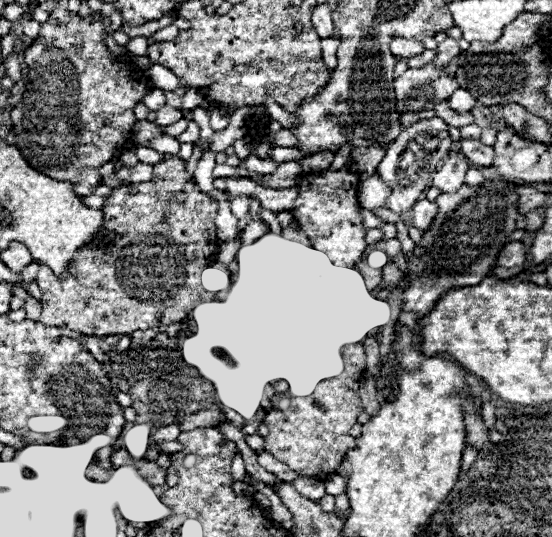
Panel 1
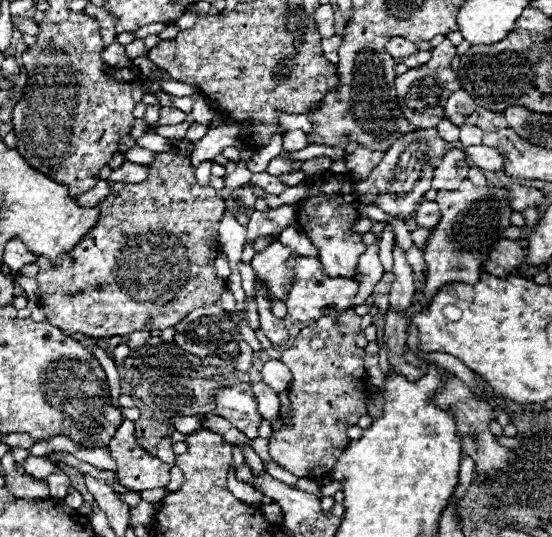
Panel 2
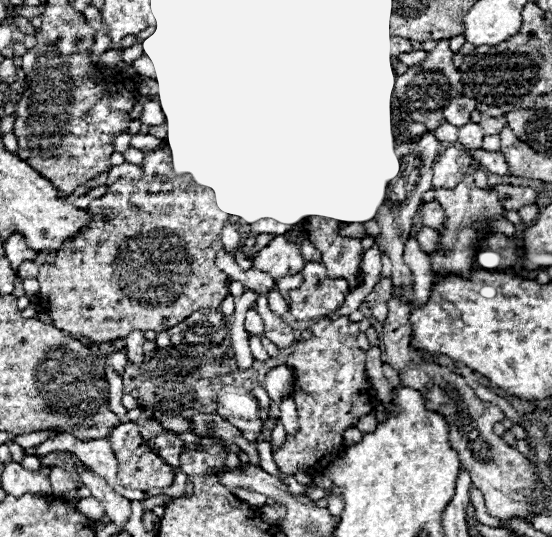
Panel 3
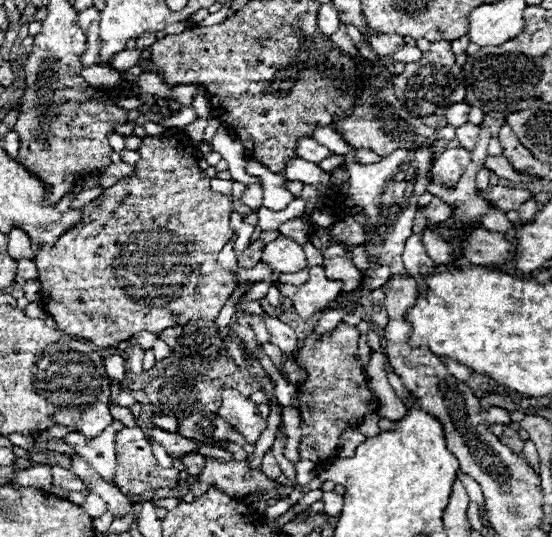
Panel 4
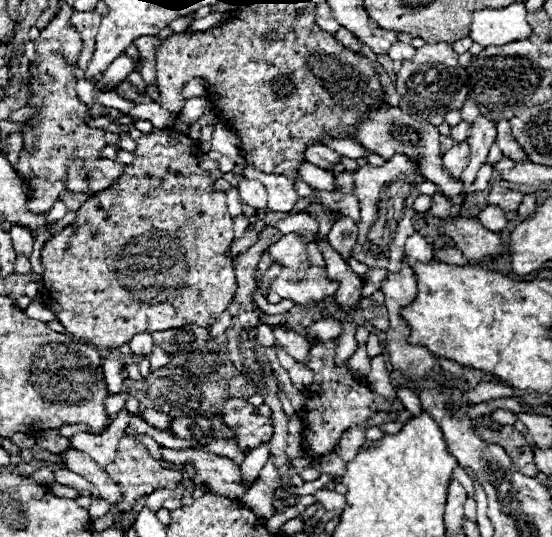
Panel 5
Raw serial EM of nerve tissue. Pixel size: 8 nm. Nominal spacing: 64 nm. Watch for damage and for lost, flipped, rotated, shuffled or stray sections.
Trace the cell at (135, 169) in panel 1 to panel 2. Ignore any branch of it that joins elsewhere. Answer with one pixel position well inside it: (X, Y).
(131, 173)

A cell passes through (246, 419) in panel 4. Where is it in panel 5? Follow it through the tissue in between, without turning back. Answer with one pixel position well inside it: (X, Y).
(250, 428)

